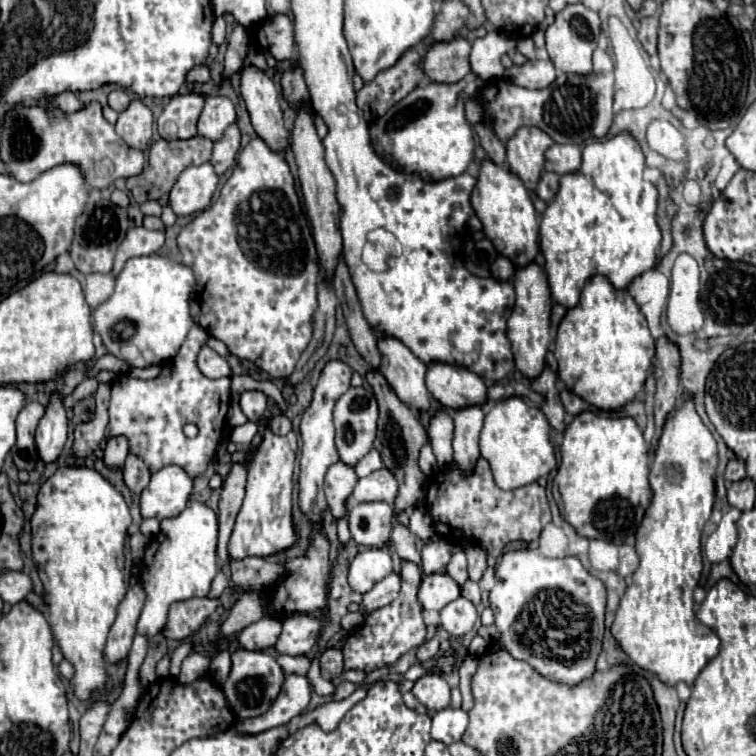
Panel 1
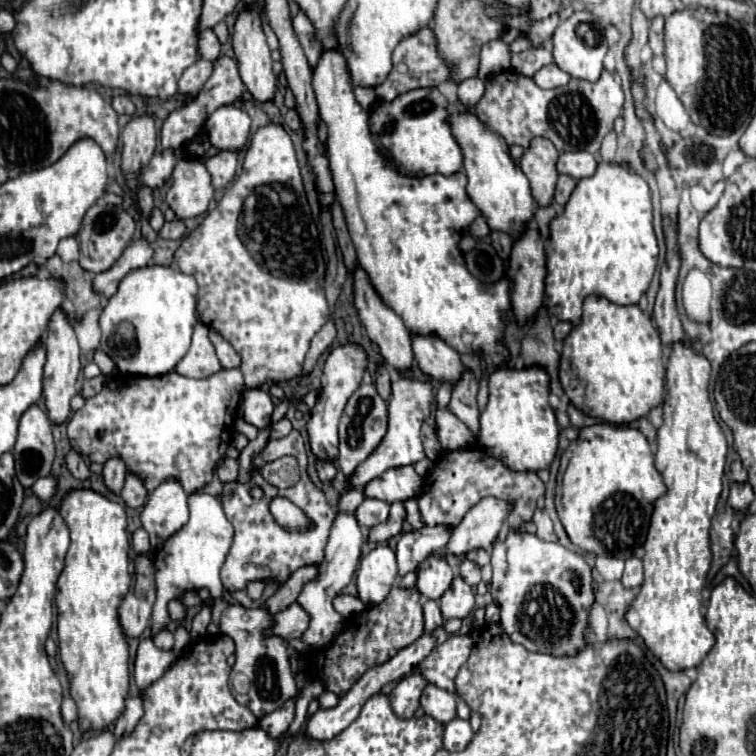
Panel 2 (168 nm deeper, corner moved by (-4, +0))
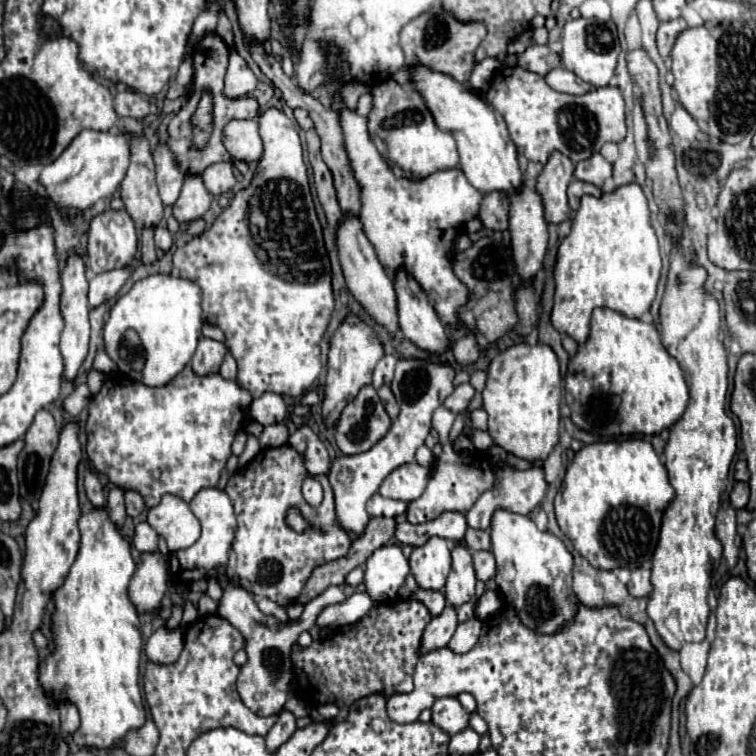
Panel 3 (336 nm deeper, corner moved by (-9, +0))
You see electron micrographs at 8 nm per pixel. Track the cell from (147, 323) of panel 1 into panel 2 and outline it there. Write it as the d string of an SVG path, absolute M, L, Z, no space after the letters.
M152 265L152 267L142 267L128 273L122 279L116 295L110 297L108 305L104 307L100 315L100 329L102 329L100 349L116 363L116 367L122 373L134 373L134 375L144 375L144 377L158 377L158 375L170 373L190 347L192 329L198 321L196 319L196 291L198 291L198 285L194 277L182 273L176 267Z

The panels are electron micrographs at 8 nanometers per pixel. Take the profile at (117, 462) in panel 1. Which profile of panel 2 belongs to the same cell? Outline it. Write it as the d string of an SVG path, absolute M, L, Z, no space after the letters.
M112 457L104 463L104 483L106 487L112 491L112 493L120 493L122 485L124 485L124 479L126 479L126 465L122 459L118 457Z

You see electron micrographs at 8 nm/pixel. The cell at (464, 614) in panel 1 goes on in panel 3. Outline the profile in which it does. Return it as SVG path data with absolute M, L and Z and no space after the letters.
M455 547L451 551L453 567L447 577L447 585L443 589L447 605L459 607L469 603L475 597L475 571L471 563L471 551L467 547Z

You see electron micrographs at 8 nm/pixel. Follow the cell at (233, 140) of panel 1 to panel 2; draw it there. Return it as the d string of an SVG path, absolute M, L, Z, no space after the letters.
M220 151L218 155L206 159L204 165L212 177L212 187L224 189L236 173L236 151Z

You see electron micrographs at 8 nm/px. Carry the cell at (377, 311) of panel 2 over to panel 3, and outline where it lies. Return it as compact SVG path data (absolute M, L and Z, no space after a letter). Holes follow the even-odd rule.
M343 217L343 223L337 229L337 247L339 247L339 261L343 267L345 281L347 281L347 289L363 305L363 309L379 325L383 325L387 329L389 337L395 337L395 333L399 331L399 319L397 319L397 301L395 301L393 279L379 263L371 243L367 241L367 237L363 233L361 221L357 217ZM349 279L351 279L351 285L349 285Z

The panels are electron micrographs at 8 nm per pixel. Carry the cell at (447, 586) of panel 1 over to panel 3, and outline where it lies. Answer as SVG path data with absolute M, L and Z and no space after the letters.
M431 537L427 545L415 547L409 557L409 565L421 589L441 591L451 571L451 551L447 547L447 541Z

